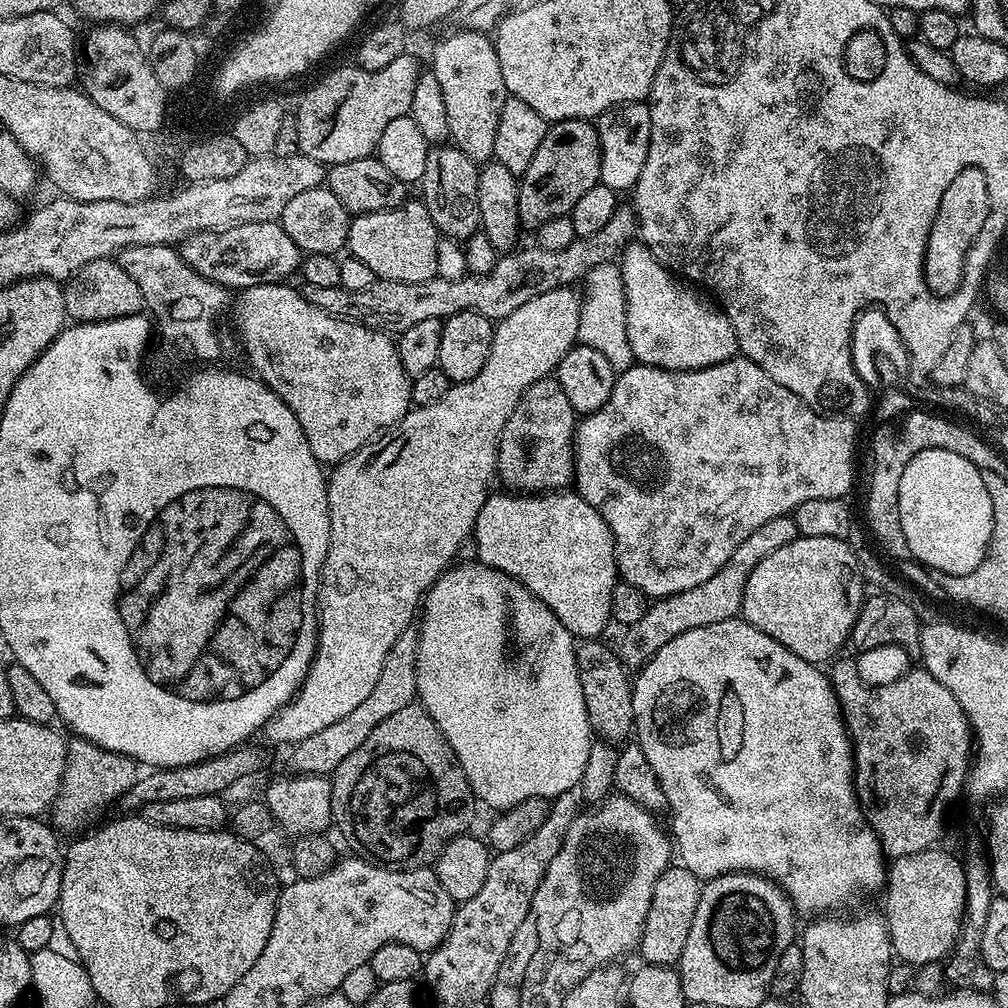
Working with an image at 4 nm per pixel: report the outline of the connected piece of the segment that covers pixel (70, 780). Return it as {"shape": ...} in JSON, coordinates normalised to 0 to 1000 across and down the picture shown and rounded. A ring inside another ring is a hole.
{"shape":[[[71,732],[66,735],[66,740],[63,771],[60,777],[60,787],[50,803],[50,817],[57,826],[79,827],[88,820],[86,817],[90,813],[98,812],[99,805],[106,798],[114,799],[119,791],[125,788],[125,784],[133,780],[137,772],[137,759],[127,750],[105,744],[88,734]]]}

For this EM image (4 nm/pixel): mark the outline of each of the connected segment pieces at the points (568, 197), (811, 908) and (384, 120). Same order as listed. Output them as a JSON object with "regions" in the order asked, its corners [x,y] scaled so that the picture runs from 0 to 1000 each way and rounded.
{"regions":[[[[587,119],[551,120],[534,144],[526,165],[522,165],[519,175],[515,176],[514,212],[517,223],[531,228],[546,216],[564,213],[569,200],[573,200],[585,185],[595,182],[596,165],[595,134]]],[[[731,613],[692,621],[688,625],[681,625],[681,629],[673,629],[673,633],[665,633],[665,637],[661,637],[661,641],[657,641],[657,645],[653,645],[653,649],[646,651],[630,668],[627,681],[629,734],[637,740],[637,748],[641,748],[649,768],[653,768],[657,788],[661,788],[662,805],[667,806],[665,827],[674,856],[695,871],[718,869],[721,865],[748,865],[759,869],[784,890],[787,901],[794,907],[821,907],[833,903],[852,885],[872,886],[879,877],[877,840],[873,838],[868,823],[861,818],[853,800],[853,791],[849,789],[845,733],[837,719],[824,674],[813,666],[811,660],[780,645],[776,637],[768,637],[764,629],[756,629],[756,625],[744,621],[741,615]]],[[[408,54],[391,58],[387,65],[379,65],[379,69],[363,69],[356,65],[349,67],[333,67],[326,75],[321,75],[302,96],[298,104],[292,108],[296,121],[296,148],[301,154],[312,157],[315,162],[328,165],[339,161],[351,161],[355,157],[369,155],[375,145],[375,137],[379,137],[379,129],[383,129],[391,117],[406,114],[411,101],[411,85],[415,85],[419,68]]]]}

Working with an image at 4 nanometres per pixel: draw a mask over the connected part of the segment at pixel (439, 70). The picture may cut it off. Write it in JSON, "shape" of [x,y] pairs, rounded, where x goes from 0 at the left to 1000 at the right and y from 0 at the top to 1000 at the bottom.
{"shape":[[[451,31],[434,42],[429,52],[427,74],[435,77],[435,85],[438,85],[446,124],[444,139],[474,165],[479,165],[490,156],[494,117],[505,94],[502,81],[498,81],[498,65],[494,65],[489,37],[479,32]]]}

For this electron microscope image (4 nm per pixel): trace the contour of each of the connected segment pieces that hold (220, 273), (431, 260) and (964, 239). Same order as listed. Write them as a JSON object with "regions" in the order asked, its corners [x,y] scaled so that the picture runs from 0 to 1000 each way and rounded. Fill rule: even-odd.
{"regions":[[[[273,218],[264,220],[244,220],[231,226],[225,226],[219,230],[196,230],[193,234],[187,235],[177,246],[179,255],[191,266],[200,276],[211,278],[223,288],[241,288],[251,286],[257,282],[277,282],[285,279],[289,270],[293,271],[300,261],[300,251],[284,228]]],[[[412,196],[387,208],[364,210],[358,214],[349,214],[345,224],[345,241],[347,254],[366,265],[373,273],[374,279],[390,278],[391,280],[423,280],[433,275],[435,268],[435,240],[438,237],[434,230],[423,204]]],[[[958,166],[945,181],[942,181],[941,188],[935,194],[935,206],[931,206],[931,212],[928,213],[927,220],[924,222],[917,261],[917,278],[927,293],[940,294],[942,291],[949,290],[955,274],[955,270],[952,269],[954,250],[978,214],[978,204],[980,204],[978,200],[982,190],[983,187],[978,185],[978,175],[974,169],[970,166]],[[966,200],[972,200],[972,206],[976,206],[972,216],[962,216],[966,214],[964,204],[968,206]]]]}

